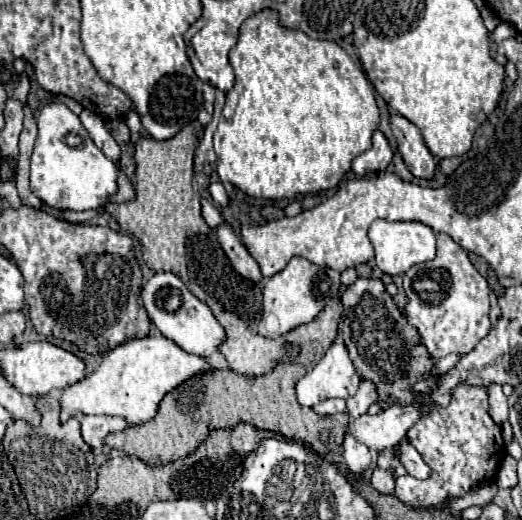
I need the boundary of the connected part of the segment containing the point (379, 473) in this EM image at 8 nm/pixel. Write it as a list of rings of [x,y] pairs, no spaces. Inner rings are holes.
[[[375,468],[373,476],[371,476],[371,484],[375,490],[379,490],[381,494],[393,494],[395,488],[395,476],[389,470],[381,470]]]

